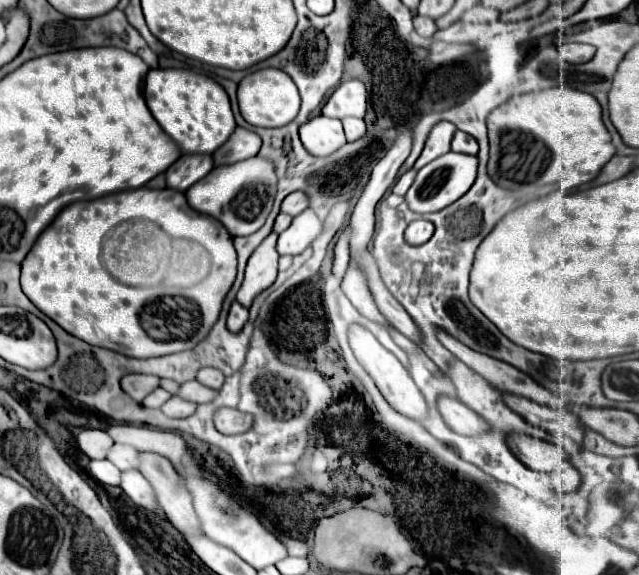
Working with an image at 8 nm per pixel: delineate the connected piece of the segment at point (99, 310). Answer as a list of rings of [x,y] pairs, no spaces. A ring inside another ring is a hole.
[[[141,187],[141,189],[129,189],[129,191],[113,193],[107,197],[99,197],[95,201],[87,201],[87,203],[67,205],[55,217],[55,221],[37,237],[29,255],[23,259],[21,289],[41,313],[45,313],[49,319],[53,319],[67,333],[87,341],[89,345],[105,347],[105,349],[117,351],[127,357],[145,359],[145,357],[161,357],[161,355],[187,351],[187,349],[195,347],[201,339],[205,339],[221,313],[223,299],[229,293],[229,289],[235,281],[235,275],[237,275],[237,255],[235,255],[235,247],[233,247],[233,237],[225,231],[225,227],[221,227],[221,223],[217,223],[217,219],[193,211],[187,205],[187,199],[181,191]],[[121,219],[153,219],[153,223],[157,223],[163,231],[169,231],[169,235],[173,235],[175,239],[185,237],[185,239],[201,243],[211,255],[211,263],[213,263],[211,273],[207,275],[207,279],[203,279],[195,287],[187,287],[187,289],[163,287],[163,285],[161,287],[123,285],[121,281],[113,279],[101,263],[103,235],[105,235],[105,231],[109,231],[109,227],[115,227],[117,223],[121,223]],[[145,307],[157,307],[157,319],[163,319],[163,317],[167,319],[167,339],[151,337],[143,329],[141,313]]]

